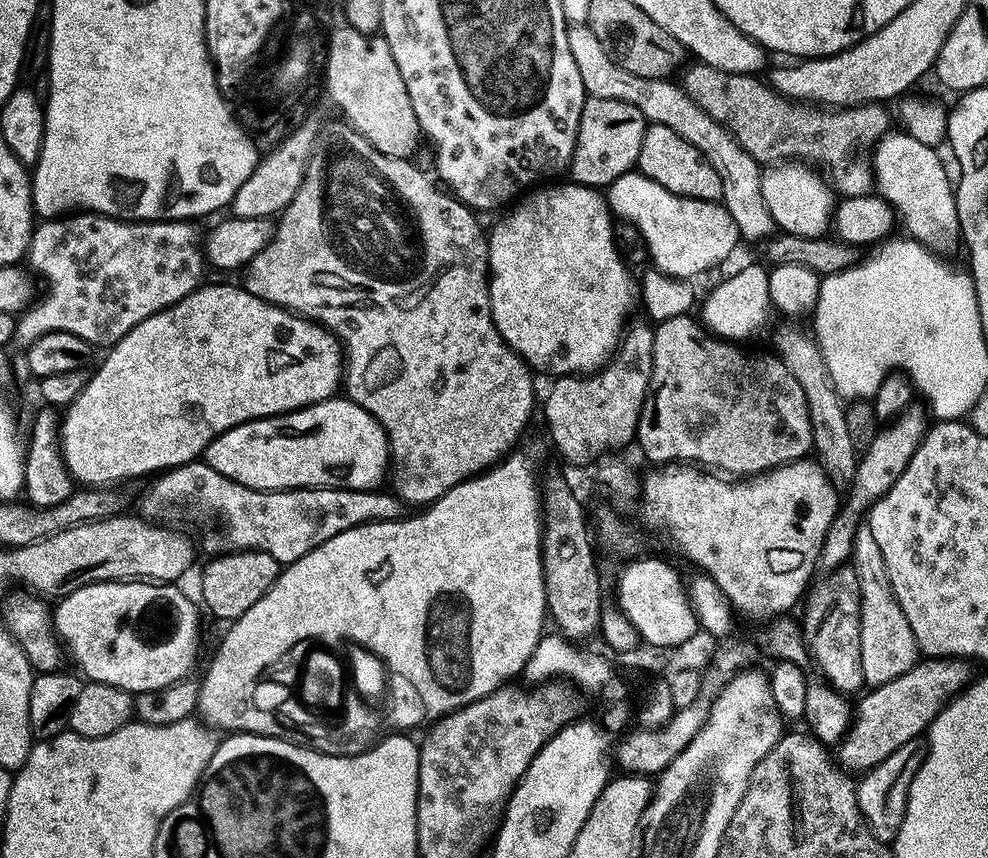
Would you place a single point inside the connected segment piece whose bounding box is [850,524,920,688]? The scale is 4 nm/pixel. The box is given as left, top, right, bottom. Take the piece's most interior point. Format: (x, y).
(889, 649)

